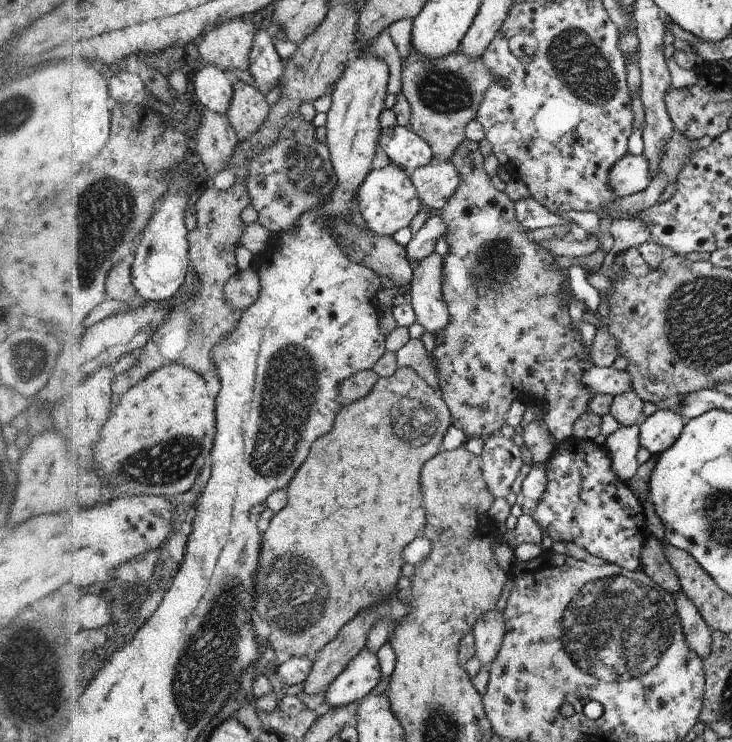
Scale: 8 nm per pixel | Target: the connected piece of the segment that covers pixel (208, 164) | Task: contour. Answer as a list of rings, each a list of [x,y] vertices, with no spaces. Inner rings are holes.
[[[202,105],[199,107],[201,124],[196,134],[197,150],[211,181],[218,172],[230,166],[229,162],[235,155],[240,138],[228,114],[210,110]]]

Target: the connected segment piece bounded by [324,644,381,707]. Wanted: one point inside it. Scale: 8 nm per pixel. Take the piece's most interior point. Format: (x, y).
(362, 674)

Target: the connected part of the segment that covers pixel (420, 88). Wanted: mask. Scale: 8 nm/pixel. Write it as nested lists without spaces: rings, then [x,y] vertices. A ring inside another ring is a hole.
[[[413,49],[405,61],[402,61],[402,89],[411,108],[410,128],[421,135],[430,145],[434,156],[451,158],[456,149],[466,141],[464,128],[474,120],[478,114],[479,106],[487,90],[495,84],[495,76],[490,68],[484,64],[481,57],[473,59],[458,50],[441,59],[426,59],[420,57]]]

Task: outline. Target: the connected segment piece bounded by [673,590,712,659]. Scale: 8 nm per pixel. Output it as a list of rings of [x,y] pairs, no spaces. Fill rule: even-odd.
[[[681,590],[675,592],[673,597],[678,607],[687,645],[696,651],[700,658],[706,658],[712,644],[712,629],[706,624],[696,605]]]

